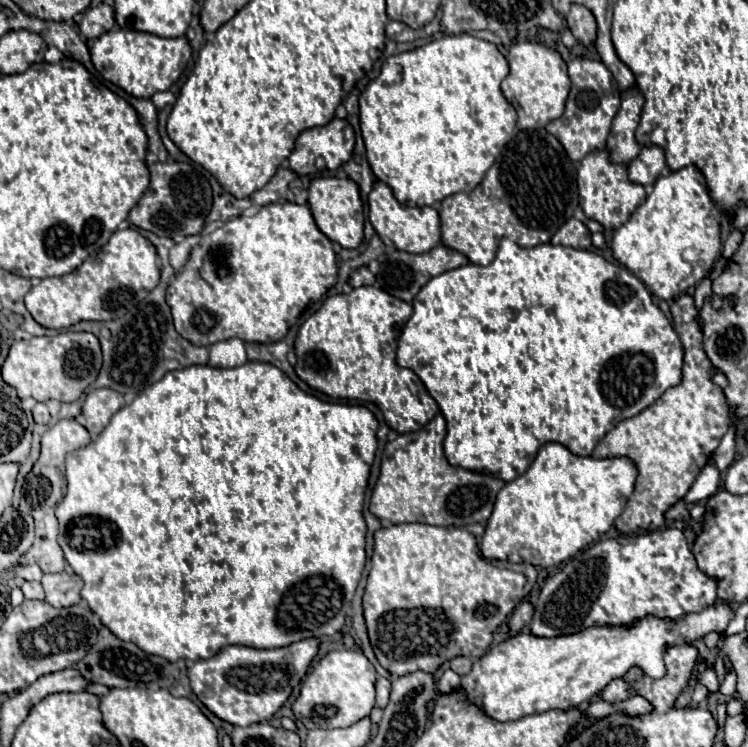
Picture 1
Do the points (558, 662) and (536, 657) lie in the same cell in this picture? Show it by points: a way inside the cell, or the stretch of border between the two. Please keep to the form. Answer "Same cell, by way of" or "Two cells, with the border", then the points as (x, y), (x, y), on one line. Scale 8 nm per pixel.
Same cell, by way of (546, 671)

